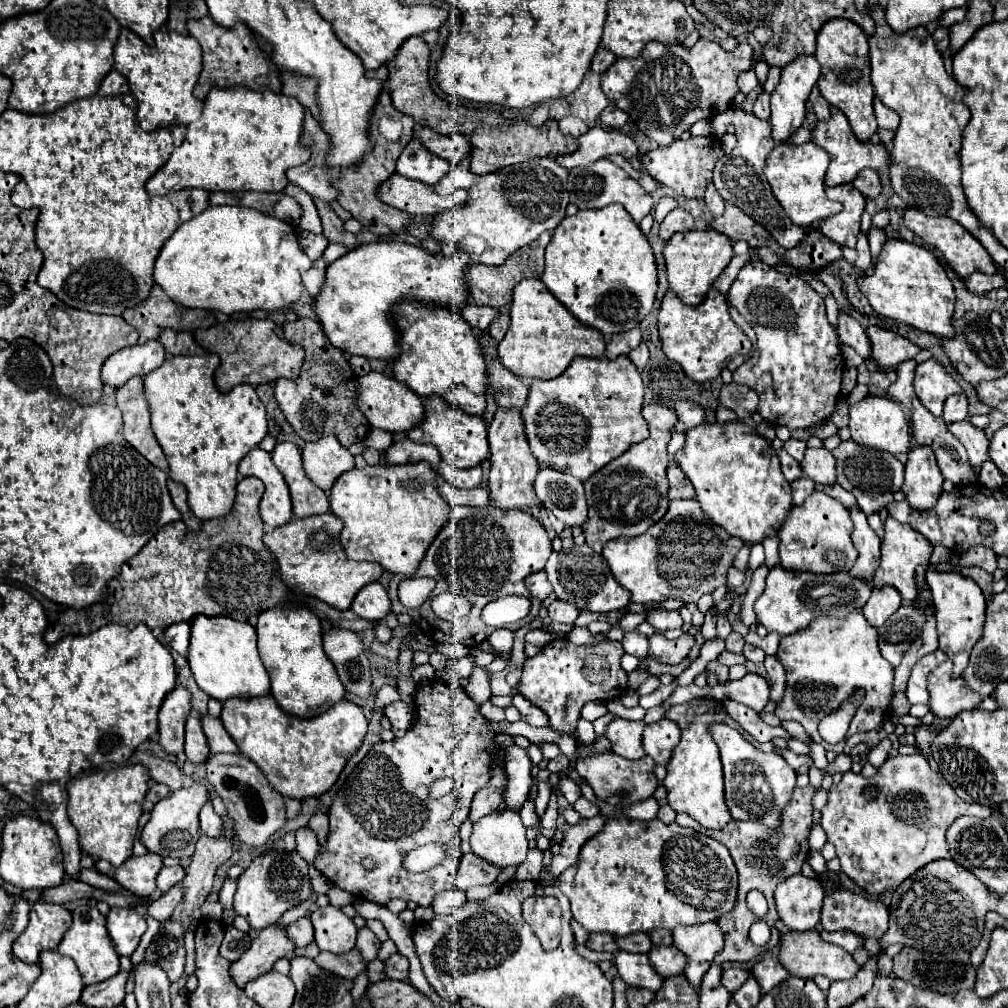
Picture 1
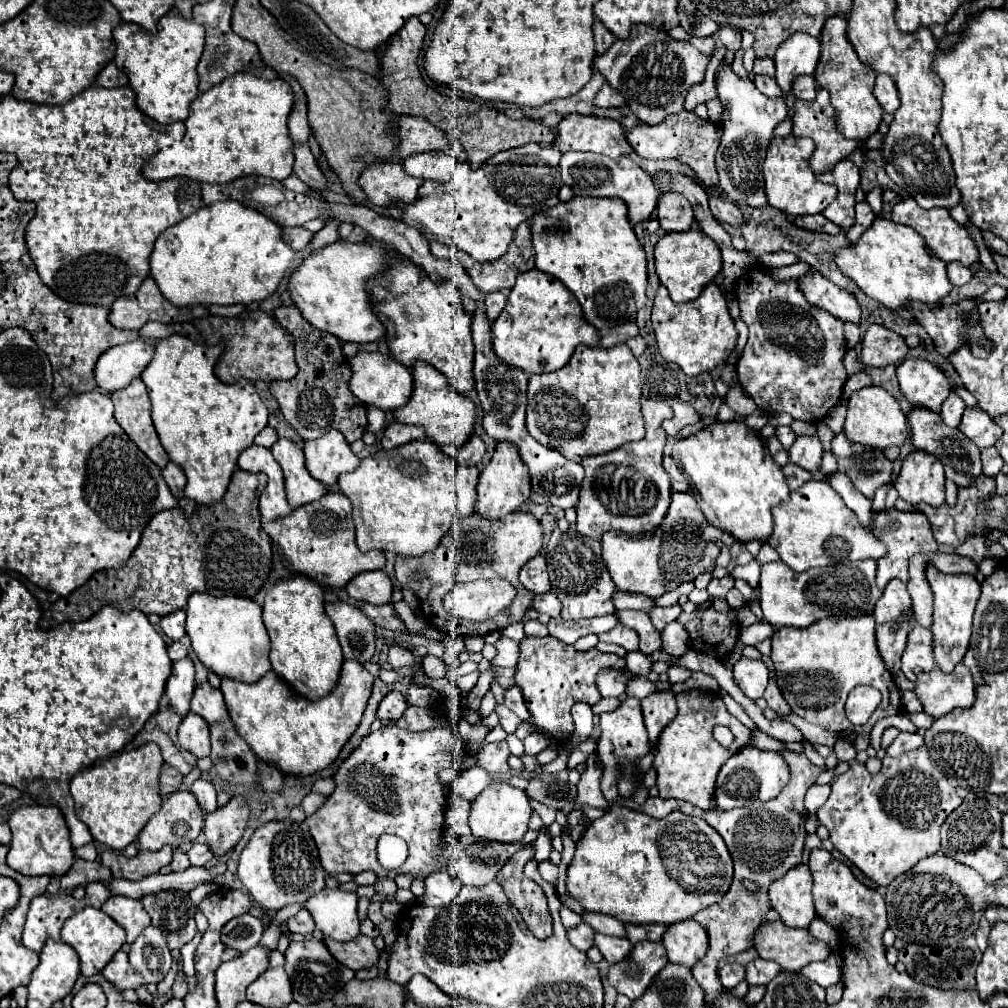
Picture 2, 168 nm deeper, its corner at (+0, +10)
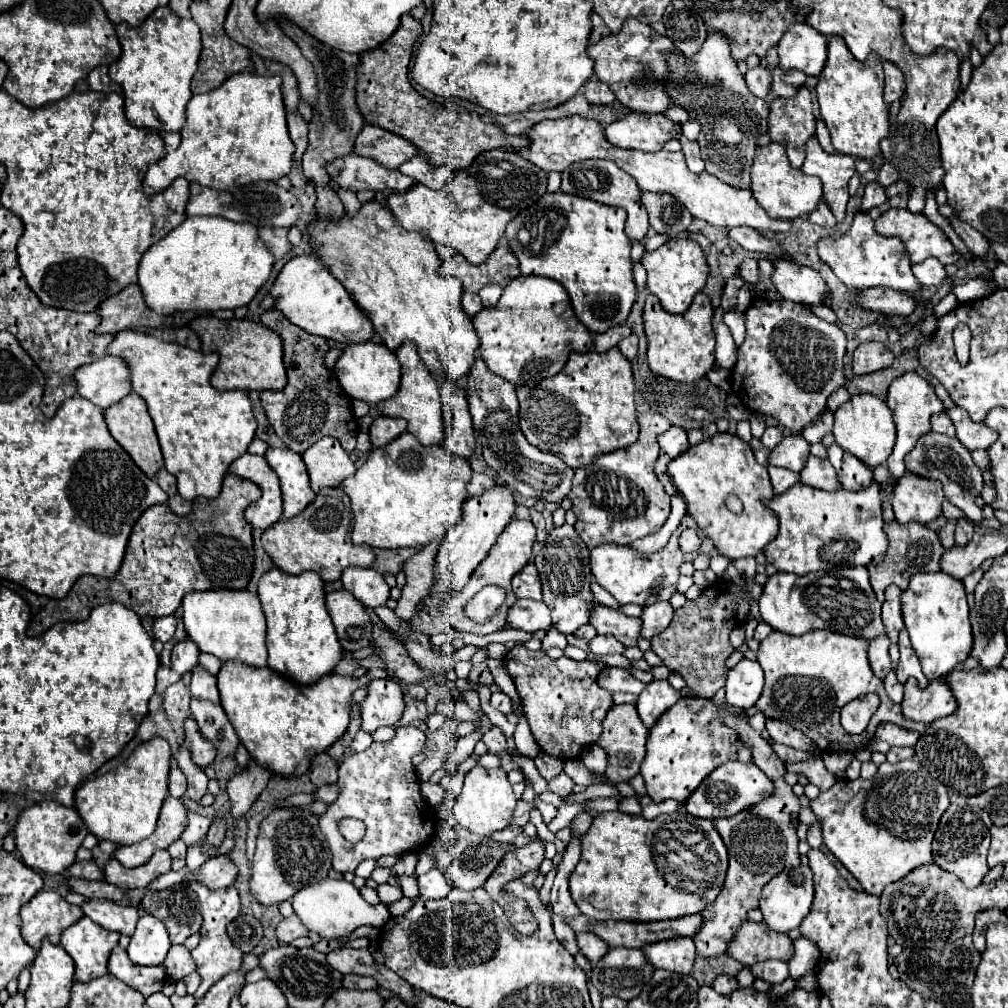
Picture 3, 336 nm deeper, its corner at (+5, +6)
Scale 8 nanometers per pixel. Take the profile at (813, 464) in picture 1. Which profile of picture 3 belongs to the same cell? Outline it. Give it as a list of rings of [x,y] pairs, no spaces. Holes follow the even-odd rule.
[[[790,435],[790,437],[784,437],[770,451],[770,465],[800,473],[808,461],[808,457],[810,457],[810,445],[802,439],[802,435]]]

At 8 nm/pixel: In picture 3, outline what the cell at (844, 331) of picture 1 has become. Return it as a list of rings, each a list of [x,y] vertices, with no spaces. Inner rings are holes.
[[[786,259],[774,261],[774,267],[776,271],[772,275],[772,283],[784,299],[810,307],[824,305],[828,301],[830,289],[818,271]]]

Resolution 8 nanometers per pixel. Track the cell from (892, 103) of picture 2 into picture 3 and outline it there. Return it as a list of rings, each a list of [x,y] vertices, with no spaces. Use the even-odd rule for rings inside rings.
[[[886,61],[884,63],[884,101],[886,105],[898,101],[902,97],[902,89],[904,89],[902,71],[896,65],[890,65]]]

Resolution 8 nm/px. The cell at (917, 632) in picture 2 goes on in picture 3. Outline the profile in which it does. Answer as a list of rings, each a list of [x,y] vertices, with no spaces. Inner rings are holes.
[[[902,629],[902,633],[900,633],[898,647],[900,647],[900,661],[898,661],[898,669],[896,669],[898,681],[904,683],[908,677],[916,677],[920,687],[926,687],[928,679],[924,677],[924,673],[922,673],[922,669],[918,665],[918,657],[916,657],[914,649],[910,649],[910,639],[908,639],[906,629]]]

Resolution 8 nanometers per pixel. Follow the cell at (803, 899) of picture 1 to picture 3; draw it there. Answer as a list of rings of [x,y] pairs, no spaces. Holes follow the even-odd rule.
[[[792,867],[784,869],[780,875],[776,875],[764,889],[760,897],[760,911],[764,915],[764,923],[768,923],[774,931],[788,933],[796,929],[802,919],[810,913],[810,905],[814,899],[814,885],[812,885],[812,873],[810,867]]]

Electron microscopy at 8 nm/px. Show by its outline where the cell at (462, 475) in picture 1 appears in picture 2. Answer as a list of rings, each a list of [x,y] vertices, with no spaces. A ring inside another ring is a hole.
[[[475,433],[471,435],[471,441],[467,441],[467,445],[461,445],[461,447],[449,447],[449,445],[443,445],[441,447],[445,453],[453,455],[461,465],[479,465],[481,459],[483,459],[483,453],[485,453],[485,443],[481,437],[477,437]]]

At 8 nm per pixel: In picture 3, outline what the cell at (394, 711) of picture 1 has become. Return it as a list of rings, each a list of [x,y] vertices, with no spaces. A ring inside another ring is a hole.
[[[376,679],[368,685],[368,697],[362,701],[362,729],[372,733],[384,725],[396,725],[404,713],[404,699],[398,683]]]

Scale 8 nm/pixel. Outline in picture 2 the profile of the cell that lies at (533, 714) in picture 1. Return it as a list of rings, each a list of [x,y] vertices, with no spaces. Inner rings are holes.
[[[511,687],[505,691],[503,695],[504,705],[511,709],[521,720],[527,720],[530,718],[530,713],[525,705],[523,699],[523,693],[519,687]]]

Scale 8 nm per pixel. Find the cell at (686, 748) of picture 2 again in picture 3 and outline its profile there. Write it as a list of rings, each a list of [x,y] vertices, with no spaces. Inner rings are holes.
[[[682,697],[672,705],[662,721],[654,725],[648,735],[648,753],[640,765],[640,775],[646,781],[648,795],[654,801],[676,799],[678,803],[686,803],[690,793],[724,761],[736,759],[738,735],[730,729],[716,711],[712,701],[704,701],[698,697]]]

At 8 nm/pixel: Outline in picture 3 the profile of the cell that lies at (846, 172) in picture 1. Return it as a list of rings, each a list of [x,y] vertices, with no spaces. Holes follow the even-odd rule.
[[[802,87],[798,91],[796,97],[792,99],[774,99],[772,105],[770,105],[770,129],[768,129],[768,135],[772,141],[778,141],[778,143],[786,143],[788,147],[788,159],[790,159],[790,165],[800,169],[804,159],[806,159],[806,143],[810,137],[816,137],[816,117],[814,117],[814,111],[812,111],[812,95],[806,87]]]

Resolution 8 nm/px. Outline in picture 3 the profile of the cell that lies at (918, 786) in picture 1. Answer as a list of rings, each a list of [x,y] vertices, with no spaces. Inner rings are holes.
[[[916,757],[894,765],[884,761],[868,781],[840,779],[810,801],[822,825],[824,845],[872,895],[880,895],[888,883],[906,877],[912,869],[932,863],[932,837],[948,805],[946,787],[922,769]]]

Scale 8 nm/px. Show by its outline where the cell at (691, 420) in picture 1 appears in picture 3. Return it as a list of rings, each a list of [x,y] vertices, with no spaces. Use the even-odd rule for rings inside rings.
[[[672,425],[664,435],[660,435],[658,443],[664,449],[664,453],[670,455],[670,457],[676,457],[676,455],[680,455],[682,451],[686,451],[690,447],[688,437],[686,437],[686,429],[676,427],[676,425]]]

